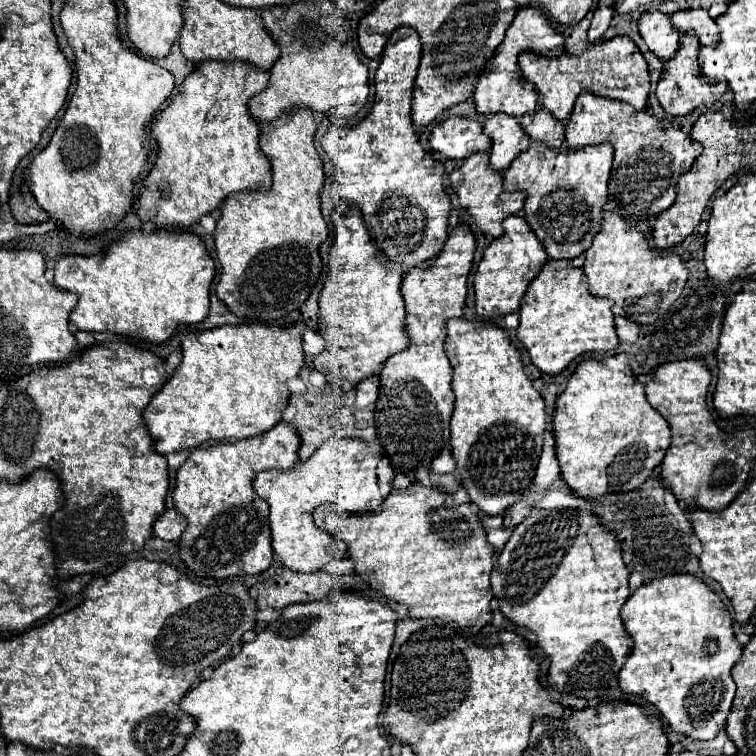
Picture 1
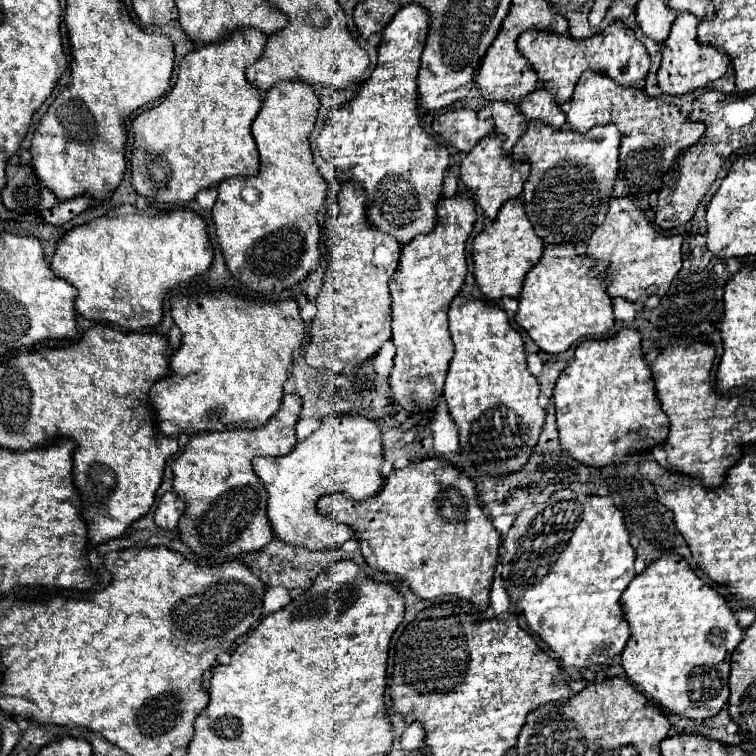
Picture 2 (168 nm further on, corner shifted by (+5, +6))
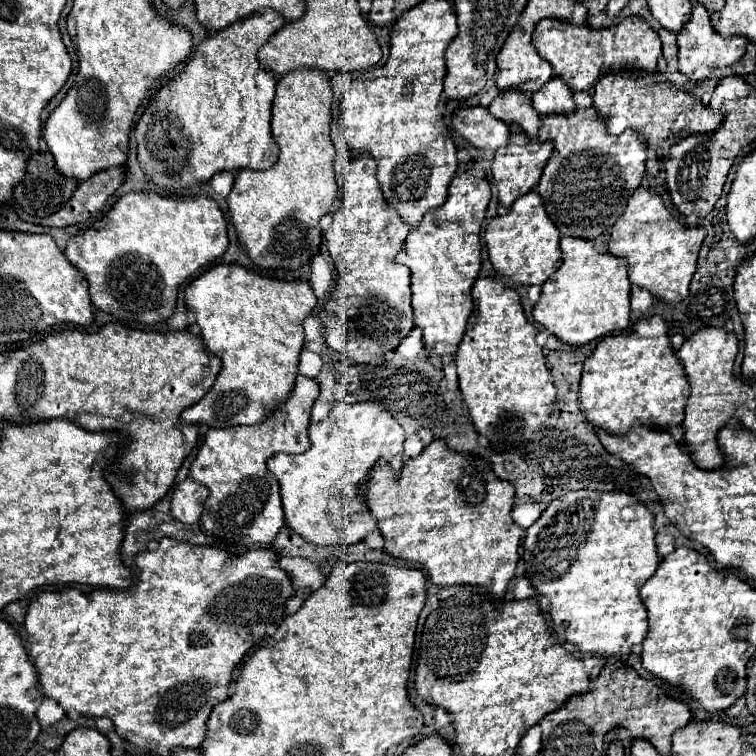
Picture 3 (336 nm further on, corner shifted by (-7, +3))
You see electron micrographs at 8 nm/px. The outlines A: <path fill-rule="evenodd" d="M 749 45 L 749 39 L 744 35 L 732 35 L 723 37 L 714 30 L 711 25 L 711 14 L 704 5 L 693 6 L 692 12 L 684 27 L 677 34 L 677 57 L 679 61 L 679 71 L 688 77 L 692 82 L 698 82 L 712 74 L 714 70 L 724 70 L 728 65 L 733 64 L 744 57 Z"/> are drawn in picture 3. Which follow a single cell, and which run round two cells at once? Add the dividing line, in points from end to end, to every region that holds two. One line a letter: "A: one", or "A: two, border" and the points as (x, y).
A: one

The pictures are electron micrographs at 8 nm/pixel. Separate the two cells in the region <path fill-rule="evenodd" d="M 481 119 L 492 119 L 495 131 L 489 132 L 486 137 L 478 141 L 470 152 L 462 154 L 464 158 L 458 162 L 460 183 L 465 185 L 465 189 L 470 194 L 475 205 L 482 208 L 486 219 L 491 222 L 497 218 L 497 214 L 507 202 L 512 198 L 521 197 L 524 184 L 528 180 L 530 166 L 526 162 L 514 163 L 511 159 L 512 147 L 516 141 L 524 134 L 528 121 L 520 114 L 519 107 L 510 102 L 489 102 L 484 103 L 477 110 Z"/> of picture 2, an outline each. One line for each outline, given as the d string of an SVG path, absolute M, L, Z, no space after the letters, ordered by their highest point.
M510 102L484 103L477 110L481 119L492 119L495 131L504 137L502 149L505 154L510 154L516 141L524 134L528 121L520 114L519 107Z
M489 132L486 137L472 147L470 152L462 154L461 158L464 158L462 163L458 162L460 183L465 185L465 189L475 205L482 208L485 214L484 218L491 222L497 218L501 206L507 200L521 197L530 170L530 166L526 162L514 163L511 155L505 154L503 151L503 143L504 137L501 136L501 133Z

